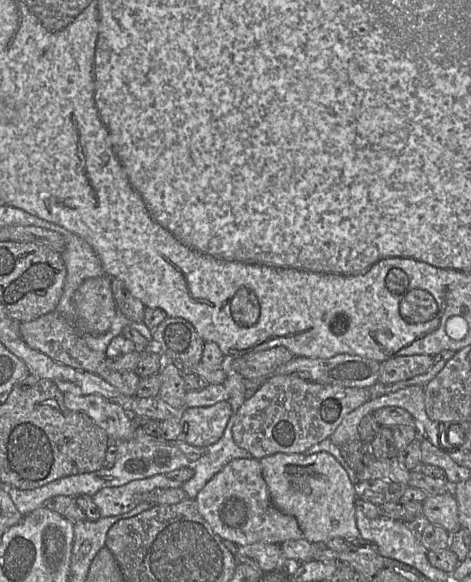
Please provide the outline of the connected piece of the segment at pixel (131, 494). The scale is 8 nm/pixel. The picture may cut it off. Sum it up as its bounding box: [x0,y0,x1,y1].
[92,474,183,517]

